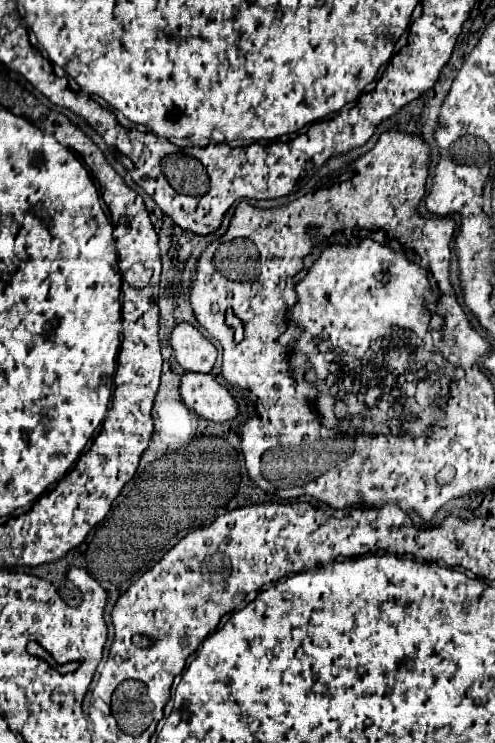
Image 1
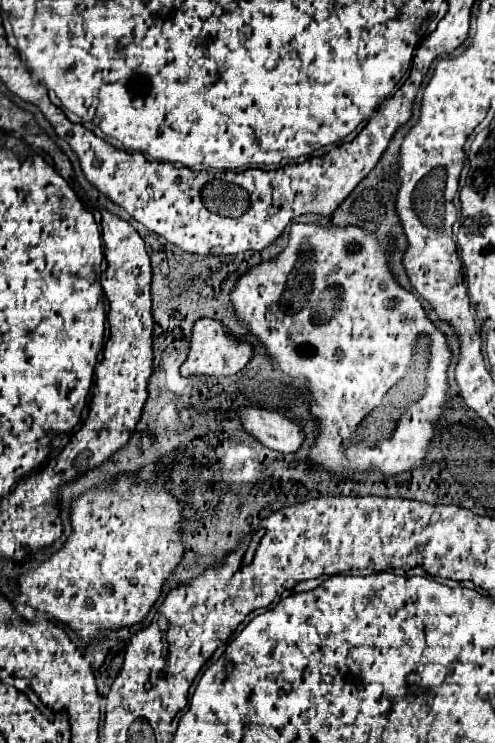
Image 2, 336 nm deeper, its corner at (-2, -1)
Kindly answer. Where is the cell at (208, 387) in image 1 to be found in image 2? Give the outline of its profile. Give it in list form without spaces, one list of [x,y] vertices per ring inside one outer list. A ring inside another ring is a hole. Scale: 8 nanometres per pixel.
[[[237,407],[237,417],[243,429],[269,449],[293,453],[301,447],[301,429],[275,411],[267,411],[261,407]]]

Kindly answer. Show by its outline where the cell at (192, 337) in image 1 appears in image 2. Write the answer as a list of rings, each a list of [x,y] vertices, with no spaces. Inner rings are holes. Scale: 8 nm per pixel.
[[[197,319],[191,331],[191,345],[189,355],[185,363],[181,365],[181,375],[213,375],[213,377],[227,377],[241,371],[251,357],[251,345],[247,343],[235,343],[231,337],[227,337],[225,329],[215,319]]]

